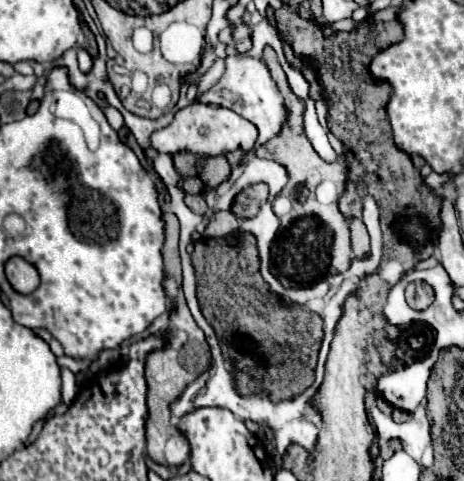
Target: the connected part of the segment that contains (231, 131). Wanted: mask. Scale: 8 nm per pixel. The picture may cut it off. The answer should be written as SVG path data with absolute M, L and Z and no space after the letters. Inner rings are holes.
M195 103L177 111L173 123L161 131L151 133L149 141L151 141L151 147L157 149L159 153L193 151L193 153L203 153L207 157L215 157L223 151L233 151L237 147L251 149L255 143L255 135L257 135L255 127L247 123L243 117L239 117L237 113L233 113L231 109L221 105Z

